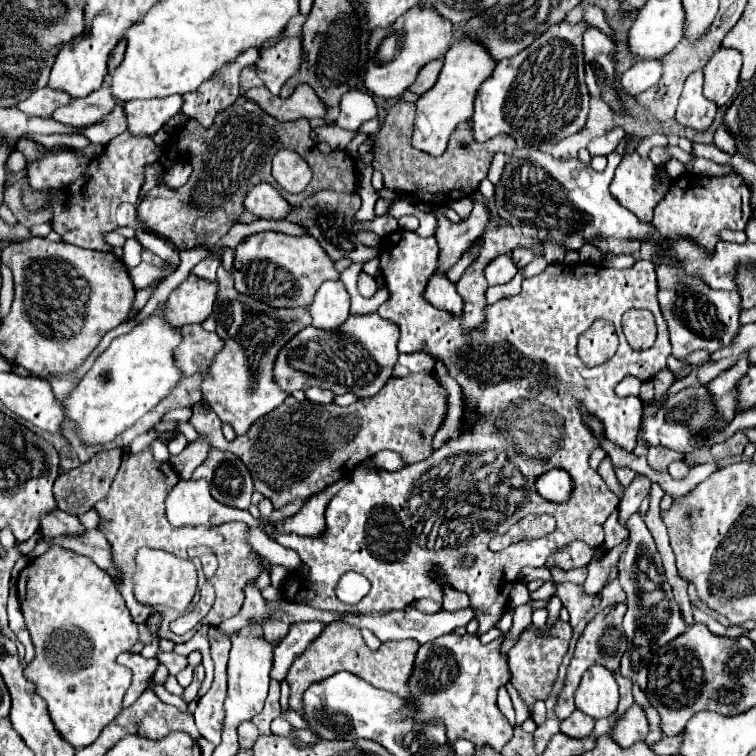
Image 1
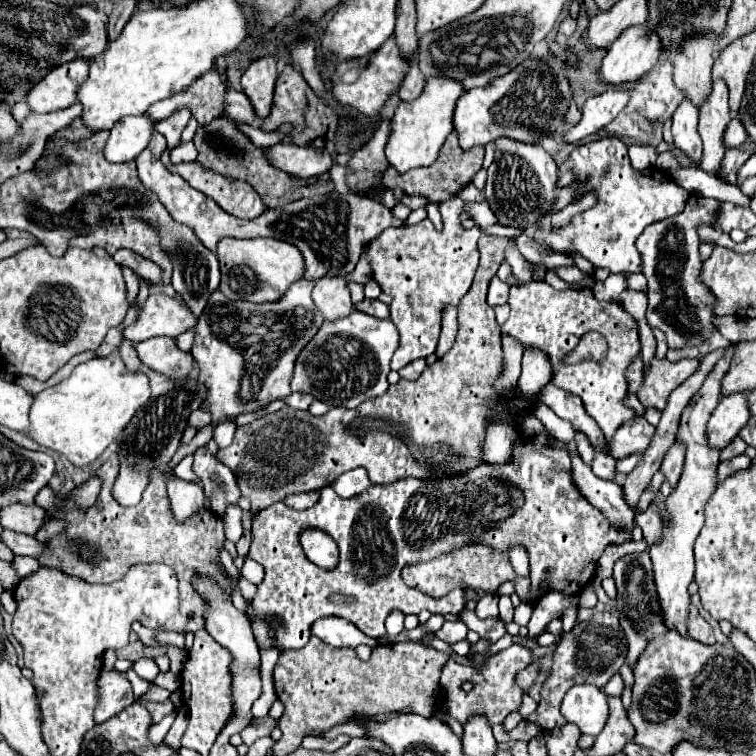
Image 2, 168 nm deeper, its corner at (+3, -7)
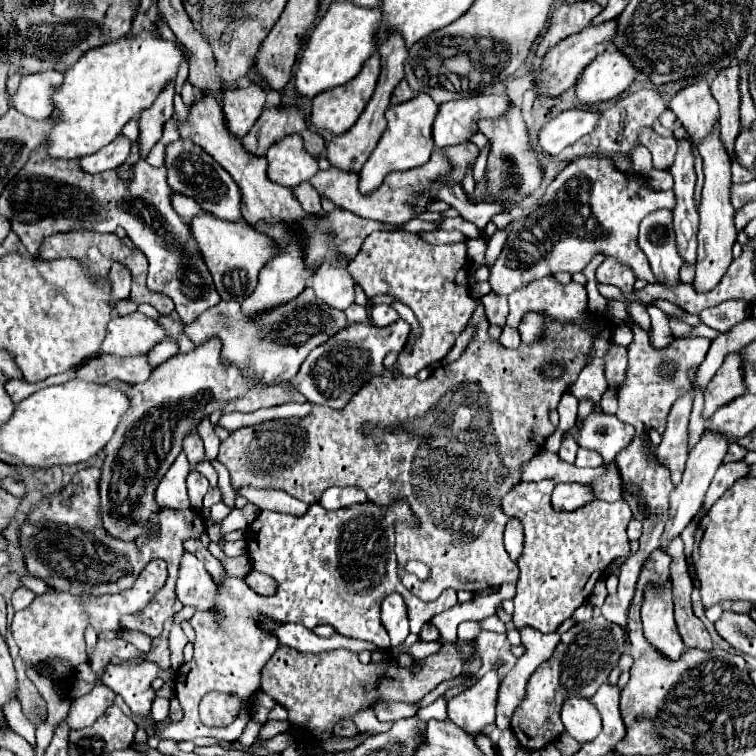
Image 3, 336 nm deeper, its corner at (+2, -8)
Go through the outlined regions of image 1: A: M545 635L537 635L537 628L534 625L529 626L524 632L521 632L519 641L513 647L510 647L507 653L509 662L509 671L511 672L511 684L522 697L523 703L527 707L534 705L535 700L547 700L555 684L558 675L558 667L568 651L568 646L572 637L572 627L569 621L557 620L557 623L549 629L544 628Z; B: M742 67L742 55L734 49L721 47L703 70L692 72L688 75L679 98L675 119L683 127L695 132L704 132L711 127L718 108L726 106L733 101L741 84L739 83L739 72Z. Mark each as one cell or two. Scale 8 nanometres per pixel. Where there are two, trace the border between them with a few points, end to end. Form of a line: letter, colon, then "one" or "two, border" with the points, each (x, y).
A: one
B: two, border (703, 70), (703, 95), (717, 109)

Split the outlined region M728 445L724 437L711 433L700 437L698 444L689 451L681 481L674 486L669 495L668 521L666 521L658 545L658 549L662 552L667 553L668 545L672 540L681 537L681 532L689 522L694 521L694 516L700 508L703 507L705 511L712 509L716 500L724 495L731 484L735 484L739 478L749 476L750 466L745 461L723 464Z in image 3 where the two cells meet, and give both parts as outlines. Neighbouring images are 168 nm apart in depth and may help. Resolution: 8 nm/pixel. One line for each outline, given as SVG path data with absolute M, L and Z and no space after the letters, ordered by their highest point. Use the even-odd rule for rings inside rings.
M705 434L700 437L698 444L689 451L688 461L681 476L681 481L674 486L669 495L668 521L664 526L664 532L660 536L658 549L667 553L668 545L677 537L681 537L681 532L694 521L698 510L703 507L704 498L708 488L715 476L717 468L723 463L724 455L728 451L729 443L724 437L716 434Z
M745 461L729 462L720 465L717 468L715 476L708 488L706 497L704 498L703 508L705 511L712 509L716 500L724 495L731 484L735 484L736 480L749 476L750 466Z

